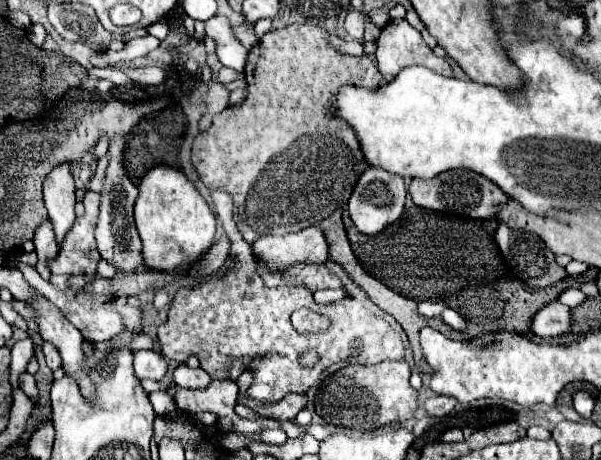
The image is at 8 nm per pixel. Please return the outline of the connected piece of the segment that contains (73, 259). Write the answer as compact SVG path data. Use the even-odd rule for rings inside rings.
M87 190L83 204L85 214L75 220L73 228L69 230L69 234L61 244L57 258L49 264L49 270L53 274L67 274L67 276L77 274L85 278L95 278L97 274L101 254L97 252L93 230L99 212L99 194Z

